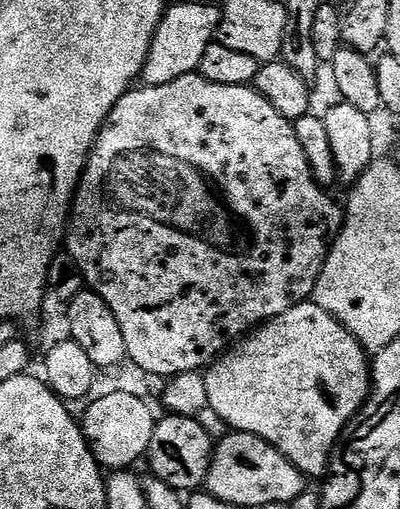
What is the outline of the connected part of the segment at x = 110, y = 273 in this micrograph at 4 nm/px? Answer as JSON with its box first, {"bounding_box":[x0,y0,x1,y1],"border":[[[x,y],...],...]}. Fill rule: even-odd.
{"bounding_box":[65,74,344,376],"border":[[[198,74],[182,76],[161,86],[135,86],[129,95],[120,98],[117,106],[113,106],[87,156],[87,164],[79,177],[69,209],[65,252],[73,258],[73,262],[77,262],[86,287],[97,293],[109,310],[113,310],[113,318],[117,318],[117,326],[121,326],[121,338],[125,338],[127,360],[151,376],[180,376],[206,369],[259,325],[312,299],[315,283],[327,260],[329,245],[343,229],[344,209],[335,205],[331,195],[313,178],[309,164],[305,162],[305,154],[297,143],[294,123],[281,118],[281,114],[277,114],[277,110],[273,110],[273,106],[269,106],[269,102],[265,102],[254,87],[221,86]],[[132,98],[135,99],[135,109],[131,112],[131,124],[119,124],[126,118]],[[126,136],[131,136],[128,144],[123,141]]]}

